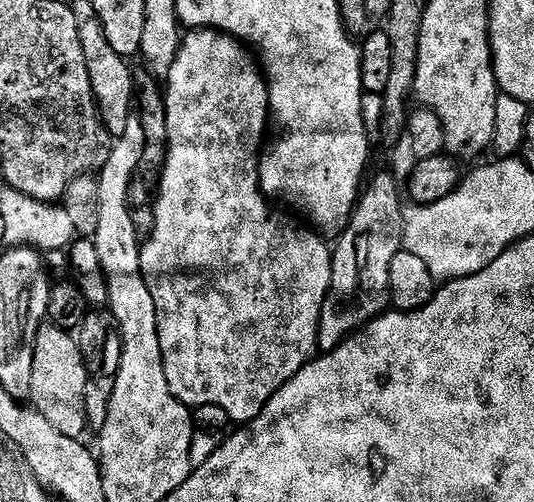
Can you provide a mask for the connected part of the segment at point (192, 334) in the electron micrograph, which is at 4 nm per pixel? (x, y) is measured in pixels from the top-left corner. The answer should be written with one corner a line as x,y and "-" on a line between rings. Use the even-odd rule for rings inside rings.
196,29
187,32
176,55
176,63
172,63
172,71
164,78
164,92
168,115
166,166
162,179
156,186
154,230
148,240
140,245
142,274
156,303
164,375
168,375
168,387
172,395
185,405
224,407
231,422
249,423
258,418
260,411
264,411
272,395
276,395
276,391
280,391
280,387
284,387
284,383
294,378
306,366
306,362
315,356
318,349
318,324
332,279
332,249
329,244
326,246
322,242
325,240
313,228
307,227
301,220
293,221
290,217
281,217
280,214
273,213
270,210
271,202
260,187
258,162
268,137
268,122
271,120
270,88
266,85
263,70
255,54
243,42
228,33
220,33
217,29

